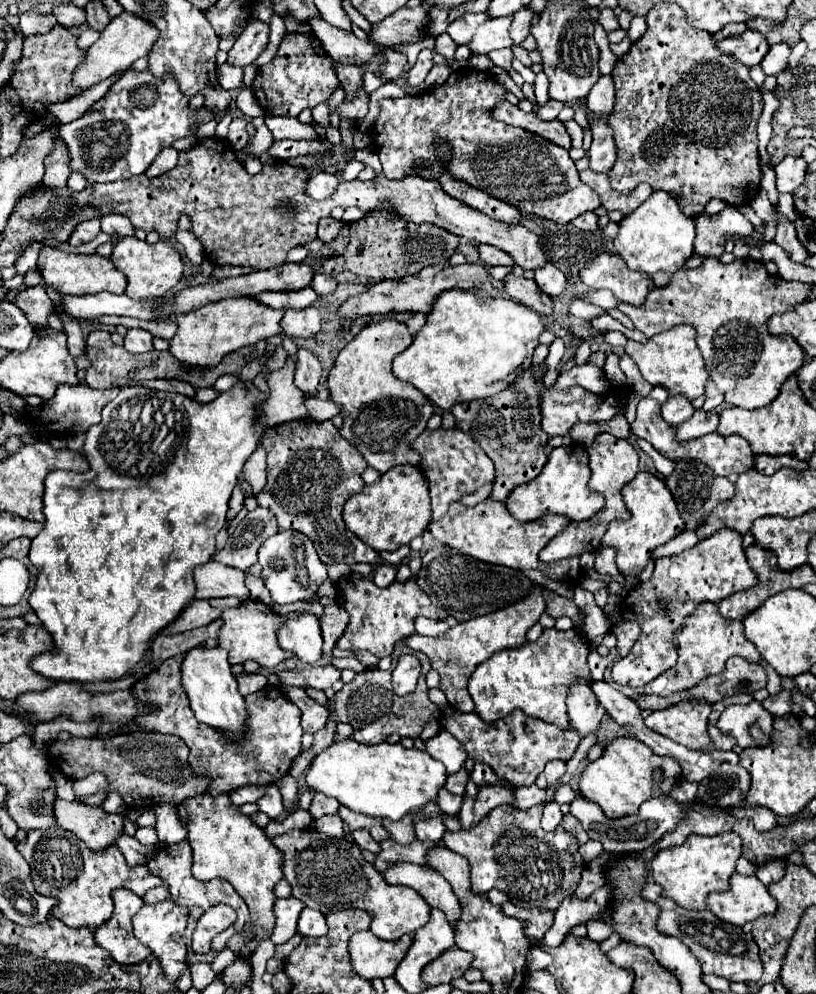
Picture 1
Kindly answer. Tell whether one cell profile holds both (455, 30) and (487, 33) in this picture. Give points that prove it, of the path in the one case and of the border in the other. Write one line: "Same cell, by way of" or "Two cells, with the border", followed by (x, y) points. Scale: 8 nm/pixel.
Two cells, with the border (468, 45), (468, 42), (470, 42), (470, 40), (475, 36), (475, 31), (484, 22), (486, 22), (486, 20), (489, 19)

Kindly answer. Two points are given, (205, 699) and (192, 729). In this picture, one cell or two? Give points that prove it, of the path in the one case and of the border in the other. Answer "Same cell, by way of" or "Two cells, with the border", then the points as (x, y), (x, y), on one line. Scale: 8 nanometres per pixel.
Two cells, with the border (181, 668), (183, 689), (190, 699), (190, 706), (194, 711), (196, 720), (223, 733), (231, 741)

